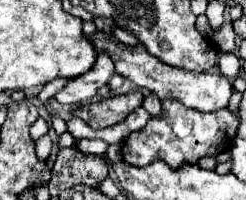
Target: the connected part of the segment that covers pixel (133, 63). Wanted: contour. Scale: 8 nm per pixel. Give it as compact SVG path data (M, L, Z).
M94 32L92 36L88 36L88 40L92 42L96 54L108 54L114 60L114 68L116 74L124 76L126 80L130 80L132 84L136 84L138 88L146 88L152 94L160 96L160 100L164 98L178 98L182 100L182 104L186 104L188 108L196 108L200 112L208 112L208 110L220 110L228 106L230 100L230 84L226 76L220 74L208 74L208 72L186 72L182 68L174 68L174 66L166 66L162 64L158 58L150 56L146 52L146 48L142 48L140 44L132 46L132 48L122 48L118 44L114 44L104 32Z

